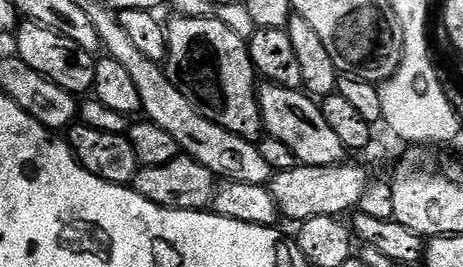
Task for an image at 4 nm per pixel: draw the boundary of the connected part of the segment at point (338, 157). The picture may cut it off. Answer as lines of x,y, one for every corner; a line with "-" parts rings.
265,82
259,88
260,112
264,118
264,130
271,138
282,141
295,153
297,160
305,167
334,165
346,159
346,148
338,141
334,129
330,129
326,117
322,117
320,104
303,90
291,91
277,83

